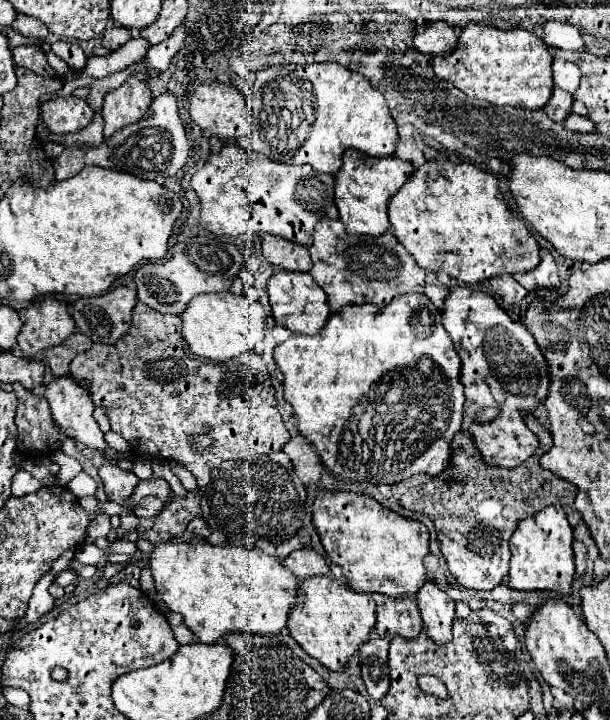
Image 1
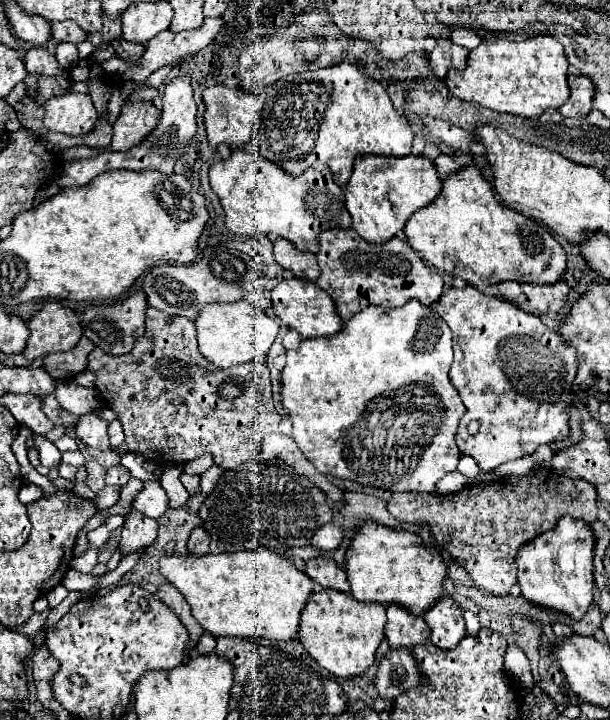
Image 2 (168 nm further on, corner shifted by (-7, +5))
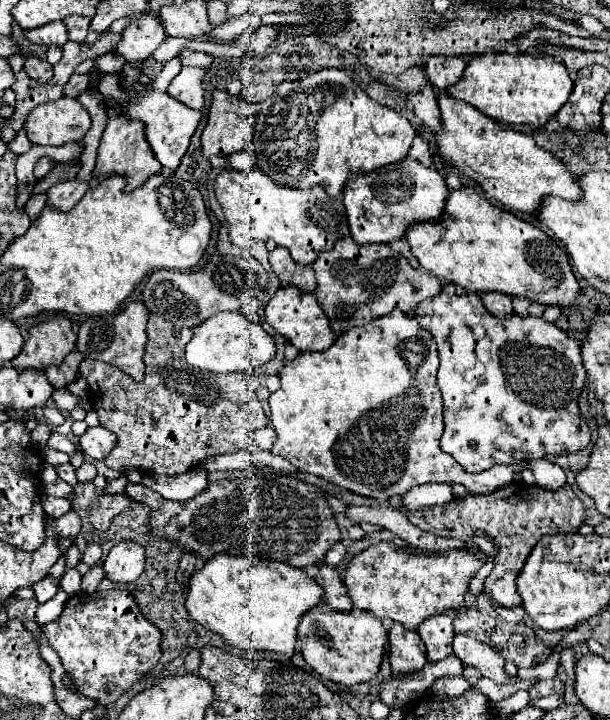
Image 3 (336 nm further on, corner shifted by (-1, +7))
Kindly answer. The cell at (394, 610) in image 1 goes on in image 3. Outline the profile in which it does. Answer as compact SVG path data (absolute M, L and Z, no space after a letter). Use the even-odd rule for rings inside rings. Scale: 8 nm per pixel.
M391 624L389 630L389 662L393 672L407 674L417 672L425 662L425 644L419 632L403 628L403 624Z

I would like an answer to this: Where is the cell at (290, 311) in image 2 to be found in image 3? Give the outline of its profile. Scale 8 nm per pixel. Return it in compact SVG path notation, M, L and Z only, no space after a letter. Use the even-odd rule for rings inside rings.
M283 286L271 296L271 300L265 308L265 320L273 326L275 332L285 336L299 352L325 350L335 342L335 334L329 326L329 320L323 312L323 308L319 306L315 294L303 292L297 286Z

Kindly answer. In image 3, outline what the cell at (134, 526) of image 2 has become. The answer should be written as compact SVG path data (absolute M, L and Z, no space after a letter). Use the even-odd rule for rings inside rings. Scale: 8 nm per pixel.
M133 540L119 542L109 550L103 568L115 582L135 582L145 568L145 548Z

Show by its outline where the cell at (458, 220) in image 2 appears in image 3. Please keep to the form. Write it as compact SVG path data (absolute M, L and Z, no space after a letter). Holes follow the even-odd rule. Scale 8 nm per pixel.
M461 186L457 190L451 190L445 200L445 210L441 218L437 222L413 224L407 230L405 238L411 244L413 256L429 274L441 280L455 282L467 292L505 292L509 296L527 296L539 304L577 304L579 284L571 272L567 254L561 250L561 246L537 226L489 204L481 194L477 194L473 186Z

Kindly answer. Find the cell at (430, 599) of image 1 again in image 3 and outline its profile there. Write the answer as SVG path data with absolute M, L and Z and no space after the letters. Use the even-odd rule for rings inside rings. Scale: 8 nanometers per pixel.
M439 614L439 616L431 616L429 620L425 620L423 624L419 624L419 634L427 646L427 660L443 660L447 658L453 650L451 650L451 642L455 636L453 630L453 618L447 614Z

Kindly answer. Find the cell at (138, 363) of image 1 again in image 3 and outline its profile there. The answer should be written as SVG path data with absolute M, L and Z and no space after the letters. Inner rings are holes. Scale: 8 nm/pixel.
M151 314L147 322L149 340L145 346L145 376L141 382L135 382L129 374L107 362L97 362L91 358L81 362L79 374L89 384L89 398L99 414L101 426L117 436L115 448L103 460L109 468L119 472L137 468L165 476L183 474L207 456L247 450L253 442L253 432L269 424L265 410L261 408L255 390L249 386L249 376L245 372L213 374L185 362L185 346L191 340L191 334L193 332L189 328L175 328L173 324L163 320L163 316Z

